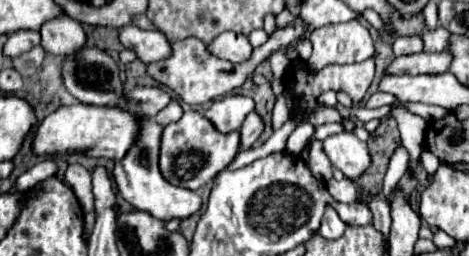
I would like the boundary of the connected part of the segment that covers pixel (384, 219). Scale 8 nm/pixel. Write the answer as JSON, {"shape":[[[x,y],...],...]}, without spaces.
{"shape":[[[372,195],[370,201],[366,203],[366,207],[372,211],[374,215],[374,227],[378,231],[382,231],[386,237],[388,237],[388,231],[390,231],[390,207],[388,207],[388,201],[384,197],[378,197],[378,195]]]}

